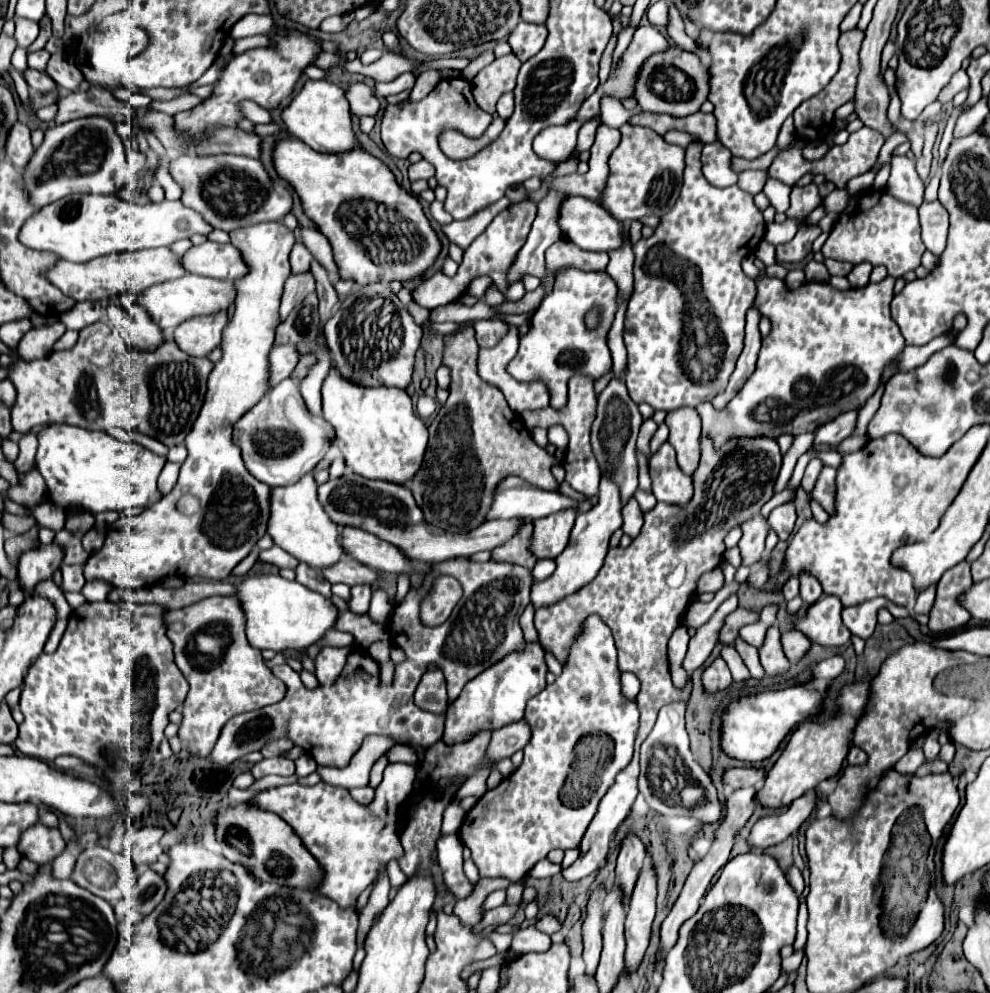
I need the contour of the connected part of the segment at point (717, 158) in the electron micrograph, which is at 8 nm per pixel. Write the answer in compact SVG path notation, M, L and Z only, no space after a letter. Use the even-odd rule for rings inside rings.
M712 142L712 144L704 144L702 148L702 174L704 178L718 186L718 188L726 188L738 182L738 174L734 174L734 170L730 170L730 150L726 150L720 142Z

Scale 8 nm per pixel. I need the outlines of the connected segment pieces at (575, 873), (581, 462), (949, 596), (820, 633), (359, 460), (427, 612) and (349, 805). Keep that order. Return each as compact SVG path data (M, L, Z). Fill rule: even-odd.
M702 436L700 452L700 464L692 474L694 498L688 504L676 506L658 502L652 510L644 512L644 526L638 538L634 538L628 548L610 547L604 558L604 566L590 584L574 592L574 596L570 594L562 602L538 610L534 616L534 626L540 634L542 648L564 662L578 628L582 630L582 620L588 614L598 614L614 634L620 670L634 672L642 684L636 696L640 710L640 728L636 732L634 758L626 766L626 770L618 774L616 784L602 798L602 804L598 806L598 812L578 846L578 860L564 872L570 882L582 880L598 870L600 862L604 862L610 850L610 840L616 828L634 804L640 774L638 750L644 738L650 734L658 710L664 704L674 702L674 698L682 698L686 702L690 696L690 684L684 690L678 690L672 684L668 640L670 634L680 626L682 614L692 600L696 580L704 572L720 566L722 552L726 550L724 536L732 528L754 518L760 508L774 496L774 484L782 462L782 454L774 438L732 436L716 448L710 436Z
M574 376L570 380L570 390L568 390L568 402L564 408L560 410L554 410L554 408L548 406L544 409L537 411L524 411L522 414L524 425L528 429L540 427L548 429L554 424L560 424L564 426L564 430L568 432L570 436L570 442L568 442L568 448L564 452L564 470L566 470L566 476L564 480L580 494L584 496L598 496L598 484L600 484L600 470L598 470L598 464L596 464L596 458L590 450L590 426L596 418L596 394L594 394L594 380L586 378L586 376Z
M960 562L960 566L954 566L942 574L938 582L936 602L930 612L930 624L928 628L932 632L950 632L956 628L966 626L970 620L970 614L958 604L958 596L972 586L970 576L970 564Z
M824 596L814 606L810 606L806 614L798 614L792 620L810 640L822 646L842 646L850 640L850 630L840 618L842 608L844 606L838 598Z
M332 364L322 384L322 418L334 428L330 444L338 446L346 466L372 480L408 482L416 474L428 442L428 430L414 412L410 396L400 388L364 388L342 378Z
M438 576L430 592L420 602L420 620L428 626L442 624L462 596L460 584L450 576Z
M396 762L388 764L384 778L376 788L376 798L370 806L358 804L346 788L318 782L316 786L280 786L266 790L254 798L260 808L276 812L300 836L306 850L318 860L322 880L318 892L332 898L342 908L354 908L358 896L378 878L378 872L392 858L402 856L398 838L398 810L412 794L416 766Z

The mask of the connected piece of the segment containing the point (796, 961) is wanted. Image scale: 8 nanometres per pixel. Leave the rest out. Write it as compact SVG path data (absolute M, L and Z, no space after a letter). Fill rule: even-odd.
M801 949L799 951L795 951L790 956L783 958L781 963L782 972L785 971L788 972L788 974L790 974L794 970L796 970L800 966L804 956L804 949Z

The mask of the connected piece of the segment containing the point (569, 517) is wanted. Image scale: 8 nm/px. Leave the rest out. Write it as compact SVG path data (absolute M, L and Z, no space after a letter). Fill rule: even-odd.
M566 508L546 518L534 520L534 536L530 550L538 558L556 558L566 548L568 534L574 526L574 518L574 508Z

